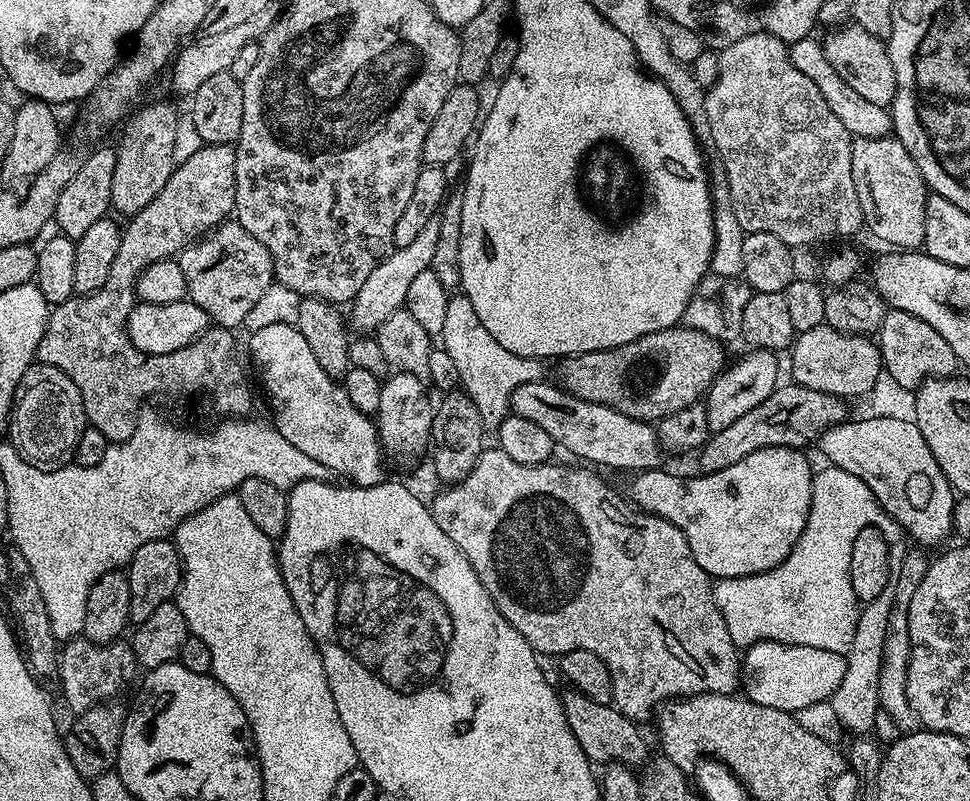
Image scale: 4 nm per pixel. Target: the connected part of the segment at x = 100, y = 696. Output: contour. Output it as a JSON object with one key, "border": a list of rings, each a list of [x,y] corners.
{"border":[[[81,634],[63,641],[58,652],[60,688],[64,691],[65,702],[76,714],[90,710],[95,704],[107,701],[111,697],[108,696],[111,692],[116,692],[123,684],[131,682],[135,672],[138,672],[136,655],[132,653],[132,645],[128,642],[99,645]]]}

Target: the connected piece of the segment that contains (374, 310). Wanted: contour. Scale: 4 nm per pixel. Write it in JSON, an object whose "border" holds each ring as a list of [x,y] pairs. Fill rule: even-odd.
{"border":[[[439,219],[426,222],[426,226],[422,226],[422,230],[415,236],[414,242],[410,242],[410,246],[393,247],[392,251],[388,253],[388,257],[382,262],[378,262],[378,266],[374,266],[374,270],[367,276],[366,282],[362,282],[362,290],[358,290],[356,299],[350,304],[350,309],[352,308],[350,324],[351,327],[353,324],[360,331],[357,333],[375,333],[376,328],[382,326],[382,322],[386,322],[386,318],[390,318],[390,314],[394,314],[399,308],[404,307],[406,290],[410,290],[414,277],[422,274],[422,270],[432,266],[434,249],[438,242],[439,225]]]}

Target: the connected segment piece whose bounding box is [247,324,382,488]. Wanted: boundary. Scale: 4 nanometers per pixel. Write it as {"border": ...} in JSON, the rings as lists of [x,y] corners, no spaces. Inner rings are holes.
{"border":[[[275,324],[264,326],[262,330],[251,333],[247,337],[248,348],[252,351],[252,364],[260,375],[260,384],[268,395],[268,404],[272,407],[274,427],[286,442],[291,442],[302,454],[314,458],[322,466],[326,466],[337,477],[345,476],[345,481],[351,482],[357,488],[369,488],[381,483],[380,452],[382,445],[380,435],[376,432],[373,417],[362,414],[350,402],[350,394],[346,394],[343,383],[322,370],[318,358],[310,351],[310,342],[302,338],[295,324]]]}

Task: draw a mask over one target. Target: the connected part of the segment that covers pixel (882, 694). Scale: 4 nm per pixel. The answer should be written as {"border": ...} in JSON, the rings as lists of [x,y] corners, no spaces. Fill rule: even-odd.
{"border":[[[824,466],[824,469],[817,471],[812,477],[812,501],[810,502],[810,514],[806,526],[802,530],[802,534],[798,538],[798,542],[790,550],[790,554],[783,560],[776,568],[770,572],[759,572],[757,576],[735,576],[729,580],[723,578],[715,581],[712,593],[716,599],[718,610],[722,614],[722,618],[726,618],[726,630],[730,630],[730,638],[736,643],[737,649],[747,650],[759,640],[773,640],[779,644],[793,644],[794,646],[814,646],[816,649],[834,650],[835,653],[846,654],[851,648],[852,640],[854,640],[855,628],[857,626],[858,615],[860,611],[860,603],[854,594],[853,583],[850,582],[850,550],[854,550],[854,538],[858,538],[858,534],[862,534],[862,530],[867,528],[876,528],[889,542],[890,554],[890,572],[896,574],[898,581],[895,587],[895,597],[892,602],[892,609],[890,609],[890,617],[888,619],[888,628],[886,629],[886,638],[884,638],[883,659],[881,661],[881,668],[879,672],[879,700],[880,707],[890,714],[894,722],[898,722],[901,733],[907,734],[909,732],[917,731],[918,721],[914,710],[910,706],[910,702],[906,698],[905,684],[906,674],[908,673],[909,652],[912,645],[909,642],[909,608],[911,599],[914,598],[914,593],[918,590],[918,585],[922,582],[922,578],[929,566],[928,558],[921,553],[921,549],[911,546],[910,548],[906,543],[899,542],[900,539],[905,539],[906,533],[904,529],[898,526],[898,522],[890,519],[882,510],[880,503],[874,498],[874,494],[870,490],[870,486],[866,486],[866,482],[862,482],[862,478],[854,478],[854,474],[846,474],[846,470],[841,468],[833,468],[831,466]]]}

